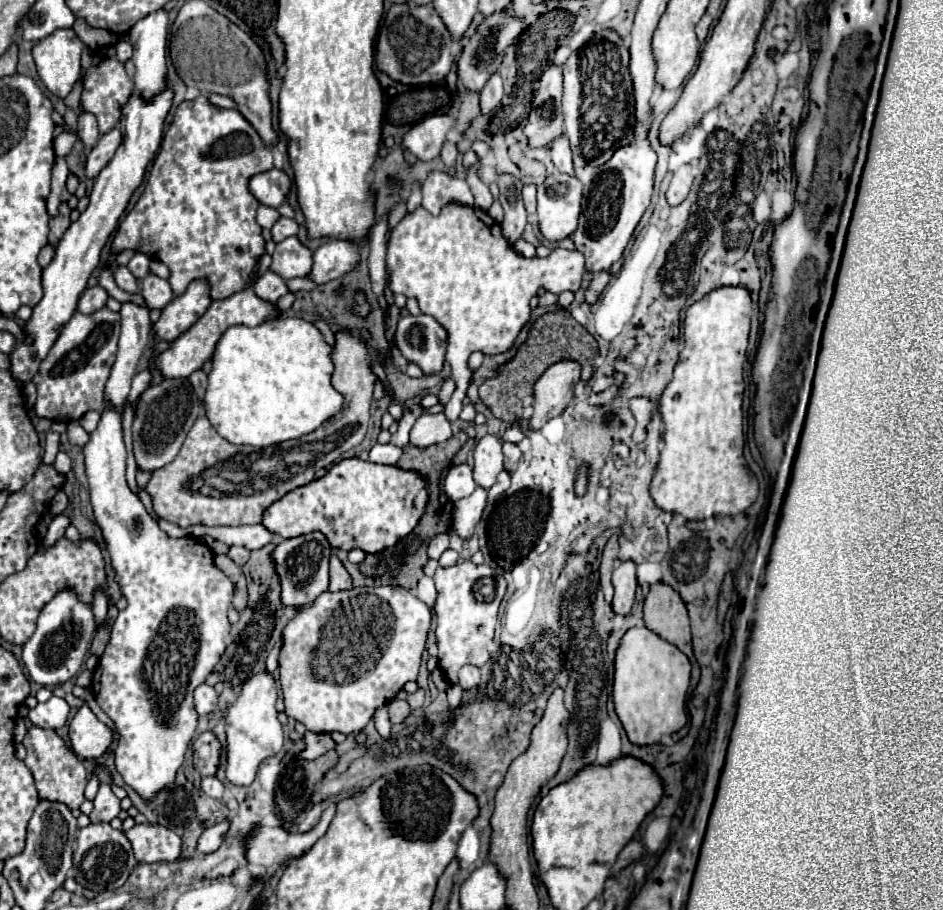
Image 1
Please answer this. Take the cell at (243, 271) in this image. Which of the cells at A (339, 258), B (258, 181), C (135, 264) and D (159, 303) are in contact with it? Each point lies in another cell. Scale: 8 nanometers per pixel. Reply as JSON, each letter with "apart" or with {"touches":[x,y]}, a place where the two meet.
{"A":"apart","B":{"touches":[249,184]},"C":{"touches":[144,253]},"D":{"touches":[171,287]}}

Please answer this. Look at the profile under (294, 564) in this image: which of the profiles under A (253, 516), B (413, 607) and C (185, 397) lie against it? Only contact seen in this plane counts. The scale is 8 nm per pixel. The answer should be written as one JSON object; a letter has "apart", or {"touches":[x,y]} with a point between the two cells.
{"A":"apart","B":{"touches":[313,602]},"C":"apart"}

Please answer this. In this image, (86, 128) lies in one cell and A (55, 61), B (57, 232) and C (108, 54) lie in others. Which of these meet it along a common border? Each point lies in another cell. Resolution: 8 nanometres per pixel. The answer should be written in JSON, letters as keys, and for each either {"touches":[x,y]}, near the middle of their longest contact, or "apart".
{"A":"apart","B":"apart","C":{"touches":[95,119]}}

